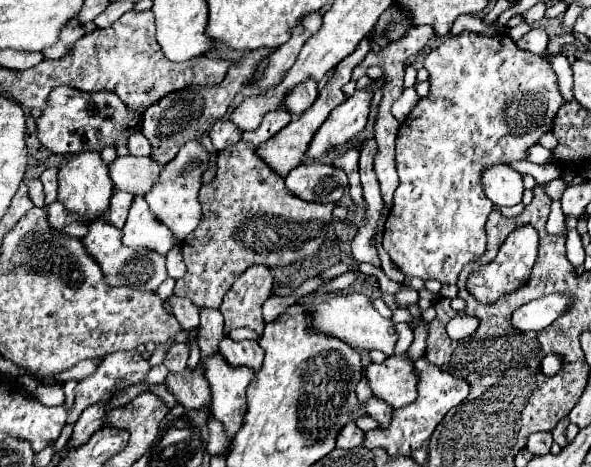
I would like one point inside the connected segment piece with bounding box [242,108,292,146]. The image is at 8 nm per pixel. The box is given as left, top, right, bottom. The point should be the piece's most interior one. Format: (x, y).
(274, 122)

